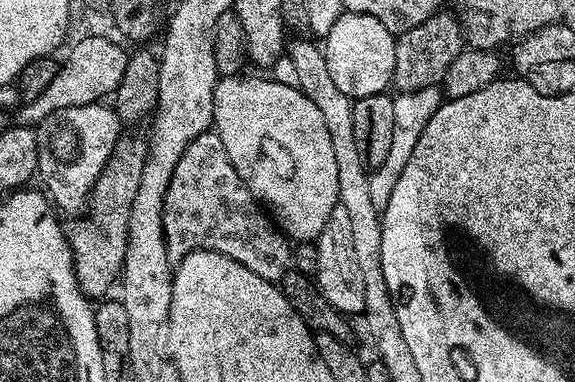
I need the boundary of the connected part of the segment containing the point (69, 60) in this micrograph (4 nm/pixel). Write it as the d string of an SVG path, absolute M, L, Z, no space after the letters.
M88 35L78 40L69 51L65 61L59 64L58 71L50 85L42 91L40 97L31 102L21 104L18 108L17 124L36 126L44 121L56 110L64 110L66 107L86 106L97 104L104 96L111 96L122 81L122 74L126 71L129 52L122 49L116 42L102 35Z

